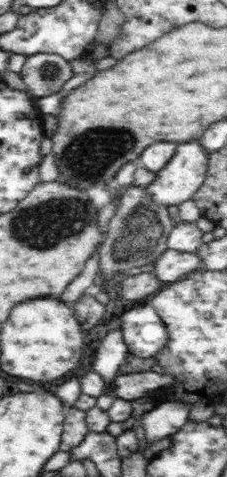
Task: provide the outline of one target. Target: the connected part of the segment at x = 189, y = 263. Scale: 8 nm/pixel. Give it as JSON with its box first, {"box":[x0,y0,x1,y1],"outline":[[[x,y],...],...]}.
{"box":[153,250,201,283],"outline":[[[165,250],[154,262],[153,272],[165,283],[177,281],[181,275],[201,269],[201,256],[195,253]]]}

